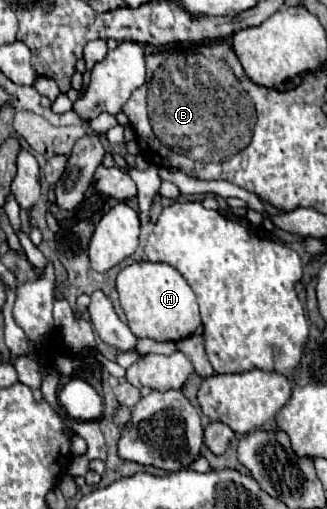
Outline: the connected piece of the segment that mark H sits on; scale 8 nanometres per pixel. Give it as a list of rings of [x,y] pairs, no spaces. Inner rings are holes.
[[[134,261],[116,277],[116,291],[126,313],[128,327],[136,337],[150,337],[154,341],[178,341],[192,335],[200,327],[200,311],[196,295],[186,279],[168,263]]]

